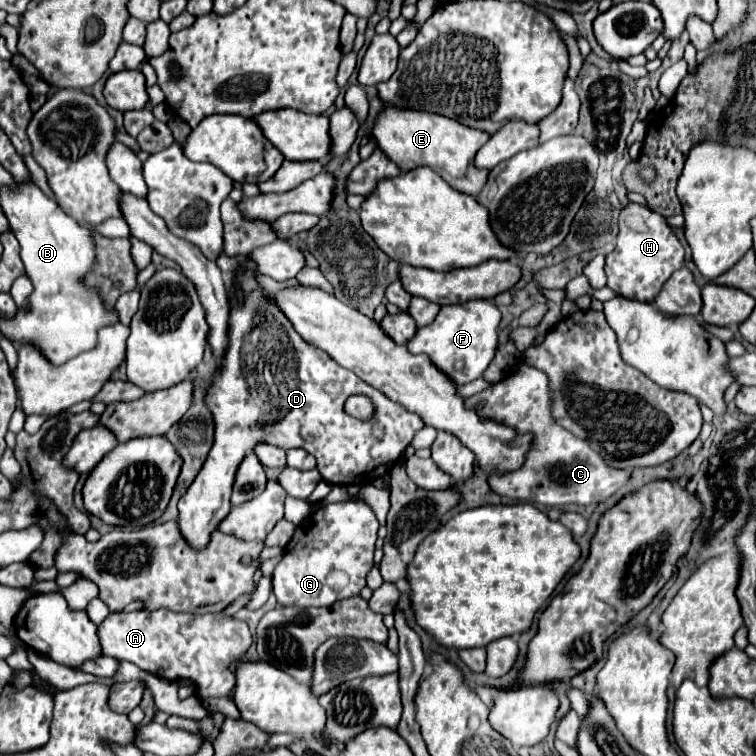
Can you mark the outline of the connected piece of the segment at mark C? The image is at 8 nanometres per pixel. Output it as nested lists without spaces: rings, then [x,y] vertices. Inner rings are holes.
[[[518,362],[504,380],[492,384],[490,388],[468,396],[464,400],[468,410],[476,410],[480,420],[496,420],[516,430],[516,434],[532,434],[532,446],[526,452],[522,468],[508,474],[488,476],[490,488],[500,494],[520,502],[536,502],[550,508],[560,508],[568,504],[588,506],[600,504],[612,496],[620,484],[628,482],[630,472],[606,466],[606,462],[596,454],[584,440],[572,436],[566,428],[556,424],[552,416],[552,388],[548,376],[538,368]],[[482,402],[482,408],[478,408]]]

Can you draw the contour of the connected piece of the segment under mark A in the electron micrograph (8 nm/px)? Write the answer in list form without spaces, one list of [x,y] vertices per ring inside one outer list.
[[[136,610],[136,612],[112,612],[100,626],[98,626],[98,636],[100,636],[100,646],[102,654],[112,656],[116,660],[128,660],[140,666],[142,670],[162,676],[166,680],[194,680],[198,688],[200,698],[208,696],[228,696],[234,688],[234,674],[230,672],[230,664],[238,662],[246,650],[252,644],[252,636],[248,630],[248,624],[236,618],[226,618],[224,614],[180,614],[172,610],[156,610],[156,612],[146,612],[146,610]]]

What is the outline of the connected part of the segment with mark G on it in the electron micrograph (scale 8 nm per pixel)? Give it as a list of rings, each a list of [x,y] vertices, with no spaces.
[[[364,500],[318,506],[300,526],[296,526],[292,540],[284,548],[284,558],[274,570],[272,586],[278,598],[278,604],[298,606],[298,608],[332,606],[336,600],[360,594],[360,590],[366,586],[366,574],[374,566],[374,546],[378,538],[378,528],[380,528],[380,522]]]

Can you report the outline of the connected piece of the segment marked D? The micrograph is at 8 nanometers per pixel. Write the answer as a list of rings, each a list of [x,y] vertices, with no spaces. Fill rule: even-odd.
[[[246,260],[246,266],[248,272],[236,278],[248,296],[244,304],[230,300],[230,346],[220,376],[216,376],[206,396],[216,424],[214,446],[178,504],[178,526],[192,550],[204,550],[220,520],[228,516],[236,468],[258,442],[310,452],[318,460],[318,472],[330,484],[366,486],[392,470],[414,434],[424,428],[420,416],[364,384],[354,372],[340,368],[324,350],[306,344],[276,304],[266,300],[260,284],[250,274],[256,272],[254,264]],[[352,394],[364,394],[376,404],[376,414],[370,422],[356,420],[344,412],[344,402]]]

